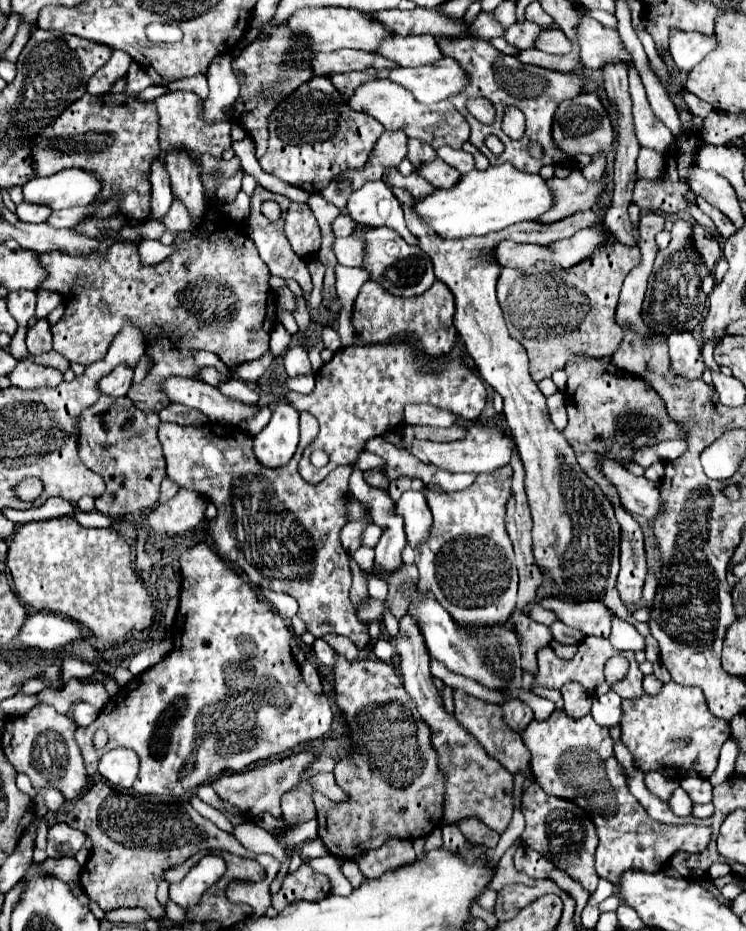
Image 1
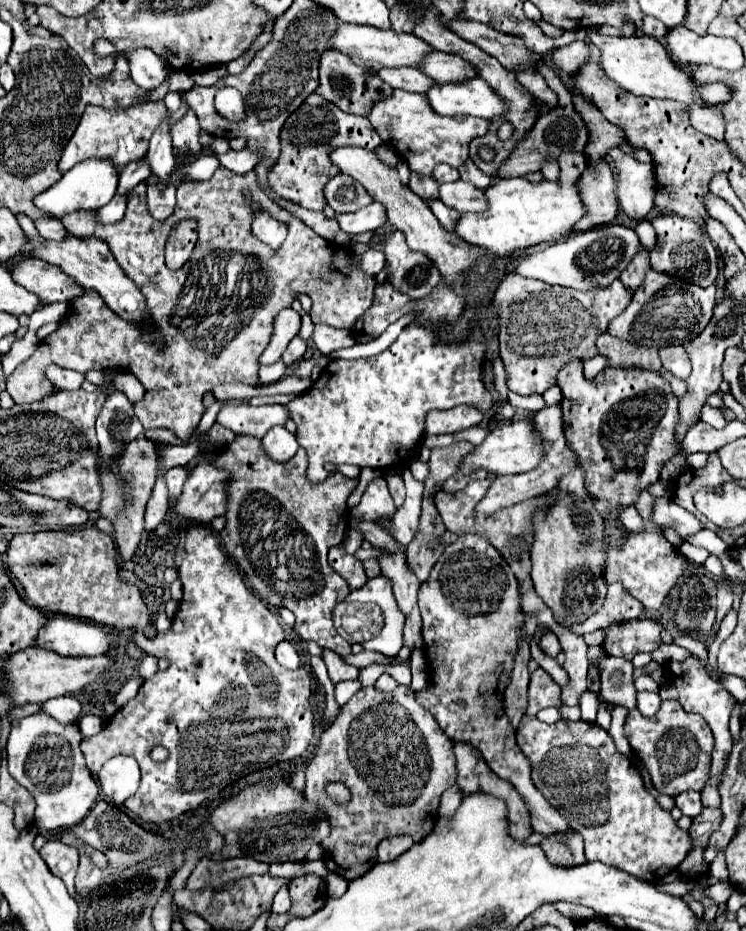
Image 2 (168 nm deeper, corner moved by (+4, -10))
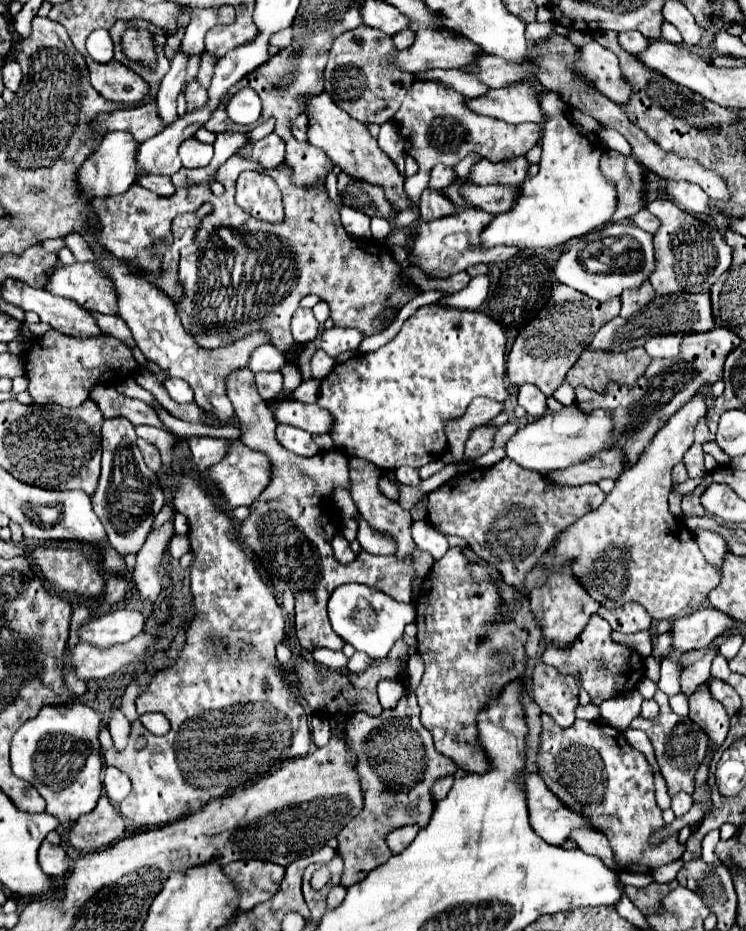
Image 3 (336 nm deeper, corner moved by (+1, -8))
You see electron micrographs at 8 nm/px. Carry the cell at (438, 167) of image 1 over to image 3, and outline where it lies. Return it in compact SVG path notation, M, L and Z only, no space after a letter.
M464 185L462 189L464 199L470 201L474 207L498 215L506 213L514 207L516 199L520 197L520 185Z

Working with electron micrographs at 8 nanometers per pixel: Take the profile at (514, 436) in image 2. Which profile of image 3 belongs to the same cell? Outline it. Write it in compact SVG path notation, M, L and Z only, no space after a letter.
M576 403L564 407L558 413L548 413L534 423L528 423L518 429L518 433L508 441L506 455L508 459L516 461L526 469L534 469L538 473L554 471L554 469L568 469L582 461L592 459L600 451L608 451L614 447L612 439L612 413L604 409L594 409L584 413Z

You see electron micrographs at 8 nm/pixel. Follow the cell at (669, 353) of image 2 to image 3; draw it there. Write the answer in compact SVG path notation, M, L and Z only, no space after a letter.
M678 333L654 335L644 343L644 349L650 357L674 357L680 349L680 339Z

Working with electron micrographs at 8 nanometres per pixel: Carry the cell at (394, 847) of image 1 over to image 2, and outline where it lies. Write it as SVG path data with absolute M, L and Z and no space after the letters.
M397 837L397 839L385 839L379 843L379 851L377 851L377 861L379 863L387 863L397 859L399 855L403 855L409 847L413 845L413 839L409 837Z

